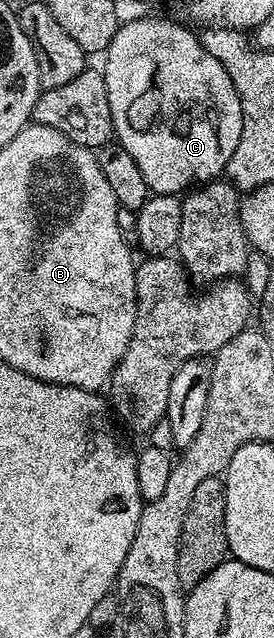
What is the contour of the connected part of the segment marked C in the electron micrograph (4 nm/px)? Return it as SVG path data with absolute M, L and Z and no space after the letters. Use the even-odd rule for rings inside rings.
M142 16L139 20L130 20L119 23L116 30L116 38L112 38L112 42L106 48L104 59L106 59L106 68L104 67L104 75L106 78L106 89L108 90L108 106L112 110L112 122L114 123L114 135L117 143L124 146L124 150L128 150L128 154L132 154L132 158L136 158L136 166L140 166L140 174L144 174L144 182L150 187L151 193L175 193L182 194L191 186L201 185L203 182L209 182L215 178L221 177L226 170L226 163L232 158L232 154L236 150L236 146L240 142L240 130L242 129L242 111L240 110L240 98L236 94L236 86L232 86L232 78L228 78L228 70L224 70L224 66L220 66L220 62L216 62L216 58L212 58L212 54L208 54L208 50L204 50L201 39L197 35L194 36L189 32L191 29L185 23L177 24L174 20L157 20L154 16Z

